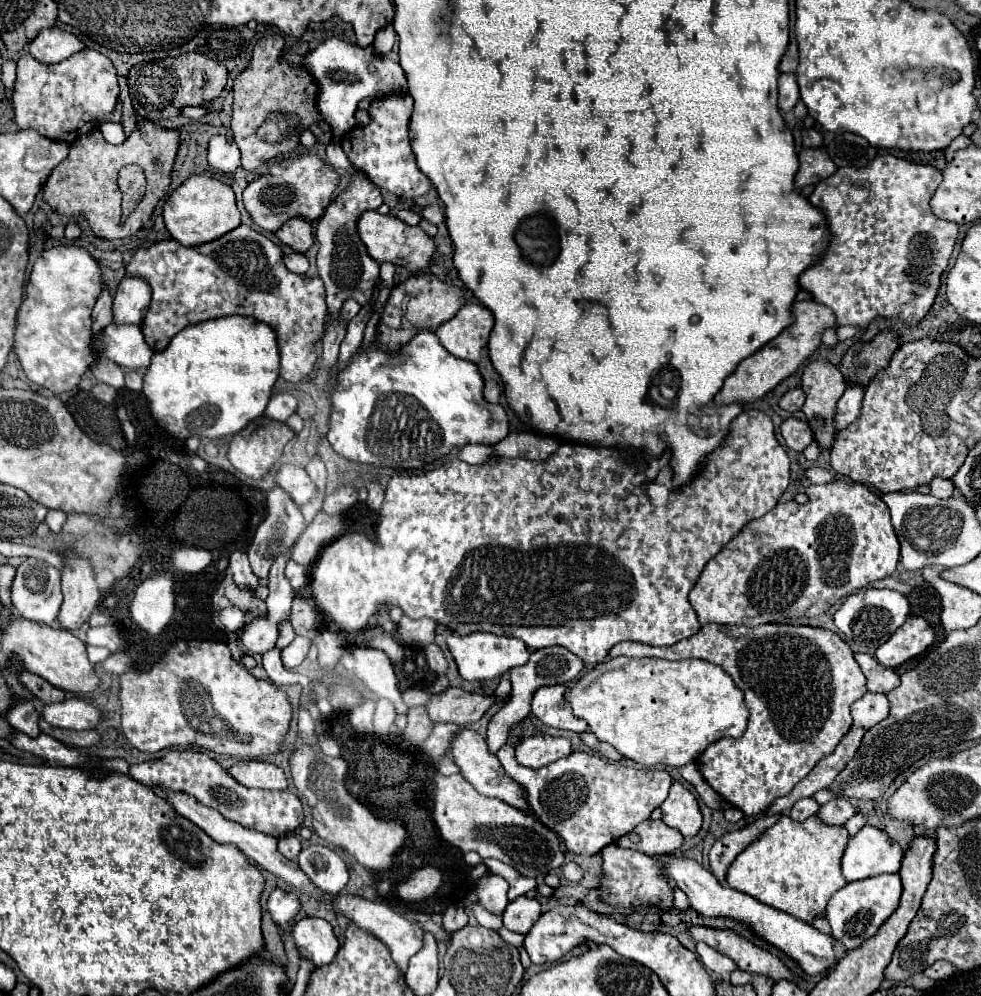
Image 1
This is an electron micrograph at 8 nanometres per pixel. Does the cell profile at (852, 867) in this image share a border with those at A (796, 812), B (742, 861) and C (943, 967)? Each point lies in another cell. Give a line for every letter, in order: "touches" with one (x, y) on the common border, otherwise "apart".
A: apart
B: touches (841, 862)
C: apart

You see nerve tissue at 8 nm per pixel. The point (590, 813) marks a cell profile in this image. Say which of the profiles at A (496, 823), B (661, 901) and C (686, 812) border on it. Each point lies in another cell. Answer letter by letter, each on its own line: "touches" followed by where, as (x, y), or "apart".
A: touches (551, 829)
B: touches (607, 846)
C: touches (667, 794)

